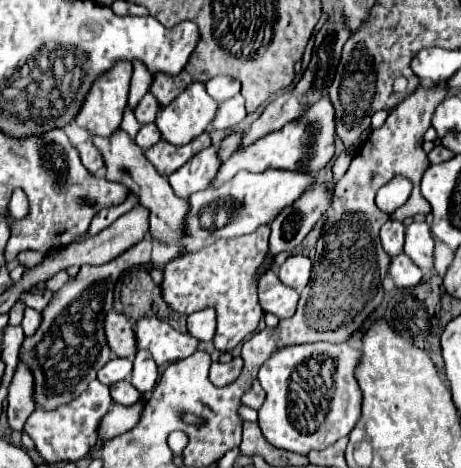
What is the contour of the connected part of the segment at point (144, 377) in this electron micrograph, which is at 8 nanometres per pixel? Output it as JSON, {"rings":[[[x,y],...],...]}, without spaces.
{"rings":[[[139,350],[135,354],[135,358],[133,358],[133,364],[135,364],[135,368],[133,368],[131,384],[137,390],[141,390],[143,394],[151,392],[155,388],[155,384],[157,384],[157,376],[159,376],[155,360],[151,358],[151,354],[147,354],[147,350]]]}

